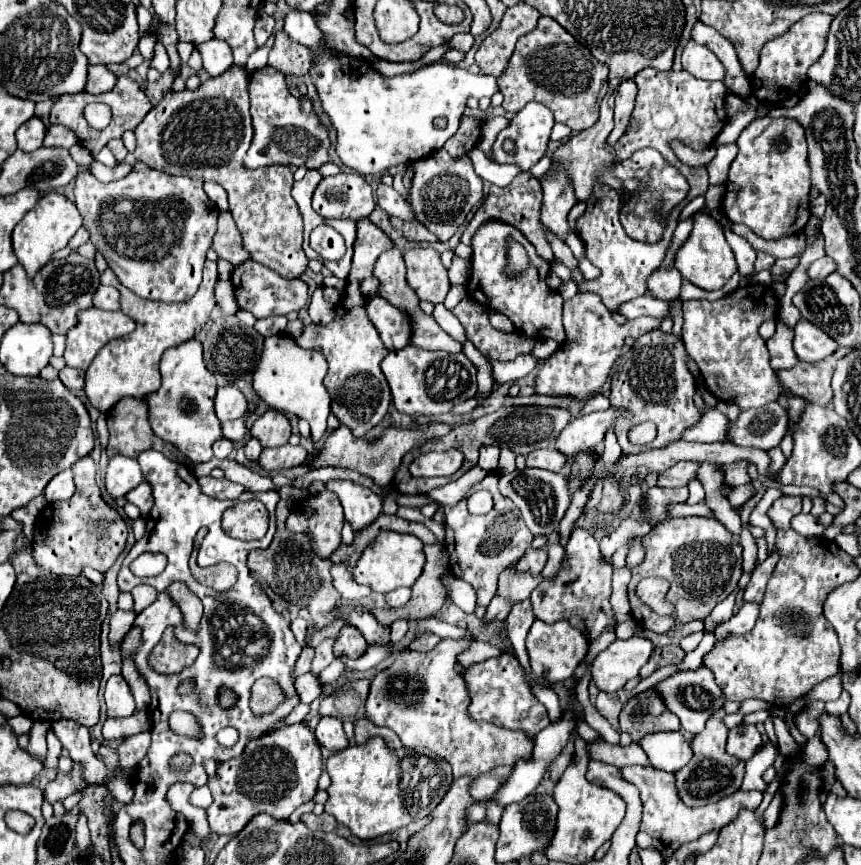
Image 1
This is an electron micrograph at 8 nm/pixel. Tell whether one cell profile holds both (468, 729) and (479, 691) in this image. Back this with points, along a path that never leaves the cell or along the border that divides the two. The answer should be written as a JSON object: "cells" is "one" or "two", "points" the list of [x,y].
{"cells":"two","points":[[462,668],[461,676],[465,681],[465,686],[470,696],[469,716],[476,721],[494,724],[494,727],[520,730],[524,733]]}

